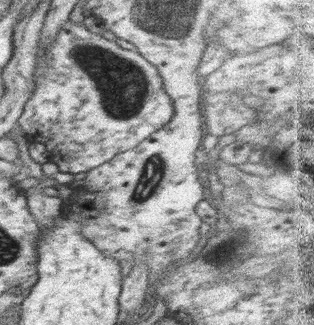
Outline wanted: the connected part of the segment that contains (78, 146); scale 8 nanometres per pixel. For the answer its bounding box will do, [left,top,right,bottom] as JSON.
[16,20,175,174]

